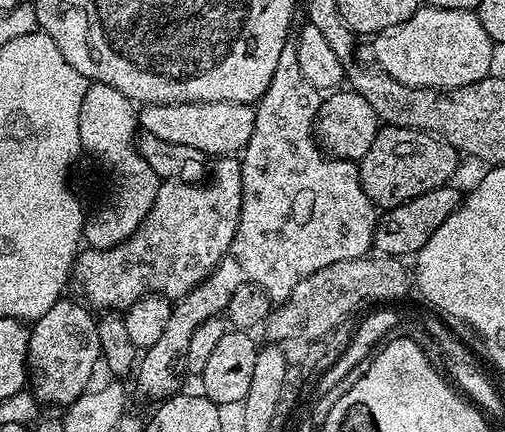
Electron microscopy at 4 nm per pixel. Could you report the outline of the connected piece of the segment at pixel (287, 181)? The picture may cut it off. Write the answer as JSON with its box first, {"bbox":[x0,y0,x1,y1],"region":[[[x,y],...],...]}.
{"bbox":[136,39,379,403],"region":[[[287,39],[284,51],[280,51],[280,60],[276,62],[276,71],[272,71],[272,83],[268,83],[264,95],[256,102],[252,139],[248,139],[240,154],[242,206],[236,235],[228,251],[224,251],[217,267],[195,289],[173,302],[168,323],[160,334],[160,339],[156,339],[156,343],[152,343],[152,347],[141,354],[136,370],[138,393],[154,401],[153,403],[161,403],[183,388],[182,375],[184,376],[186,369],[192,333],[206,320],[225,314],[232,295],[236,295],[236,287],[255,285],[269,295],[271,302],[281,303],[288,299],[288,295],[292,295],[300,279],[308,279],[308,275],[332,263],[364,257],[371,252],[379,210],[370,202],[368,195],[364,195],[357,164],[331,157],[318,144],[314,123],[318,119],[324,97],[304,75],[297,49],[297,40]]]}

